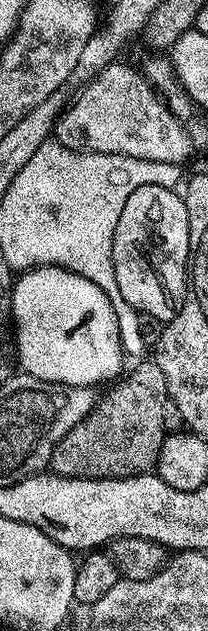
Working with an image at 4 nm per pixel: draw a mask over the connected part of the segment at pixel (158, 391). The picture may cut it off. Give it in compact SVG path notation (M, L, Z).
M152 359L139 360L135 365L138 366L121 378L122 386L103 405L101 402L60 439L49 464L53 472L62 477L108 479L139 477L157 466L160 447L168 435L168 383L164 383L164 371Z

